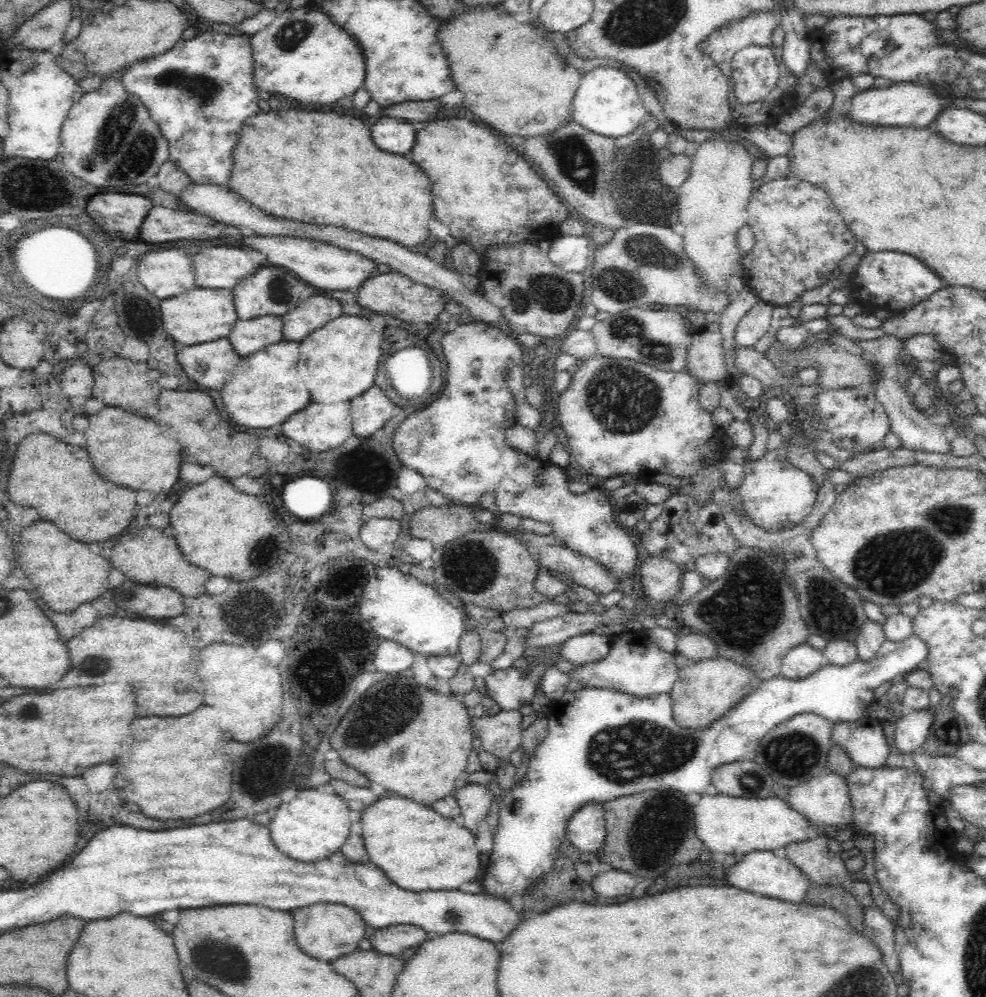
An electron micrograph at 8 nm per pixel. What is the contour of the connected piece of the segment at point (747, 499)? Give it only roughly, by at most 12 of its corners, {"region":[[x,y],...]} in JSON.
{"region":[[786,448],[748,460],[737,494],[752,523],[789,529],[819,490]]}

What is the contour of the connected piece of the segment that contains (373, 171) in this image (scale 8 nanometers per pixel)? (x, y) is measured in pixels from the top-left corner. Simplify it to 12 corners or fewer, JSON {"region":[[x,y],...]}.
{"region":[[333,110],[248,118],[225,186],[410,250],[430,180]]}

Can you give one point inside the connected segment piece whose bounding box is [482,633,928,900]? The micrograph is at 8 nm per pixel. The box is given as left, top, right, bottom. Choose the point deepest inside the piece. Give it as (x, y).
(600, 744)

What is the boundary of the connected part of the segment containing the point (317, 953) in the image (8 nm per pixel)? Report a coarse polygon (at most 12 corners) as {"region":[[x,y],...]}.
{"region":[[340,903],[291,911],[296,940],[330,962],[359,949],[362,916]]}

